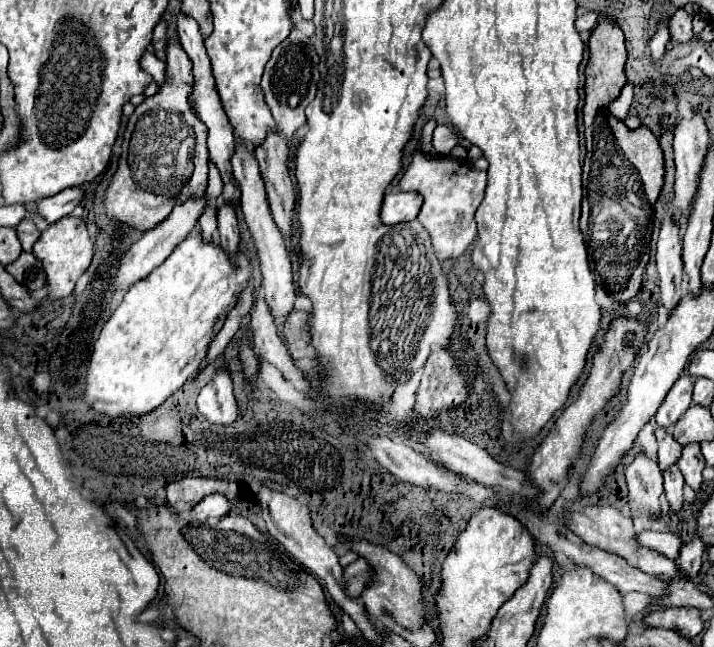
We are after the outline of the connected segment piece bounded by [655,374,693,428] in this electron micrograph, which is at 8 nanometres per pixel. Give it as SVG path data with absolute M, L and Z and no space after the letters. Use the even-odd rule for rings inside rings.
M681 376L673 388L669 390L669 394L665 396L665 402L659 406L657 414L655 414L655 422L661 428L671 428L689 408L691 404L691 390L693 390L693 382L689 376Z

